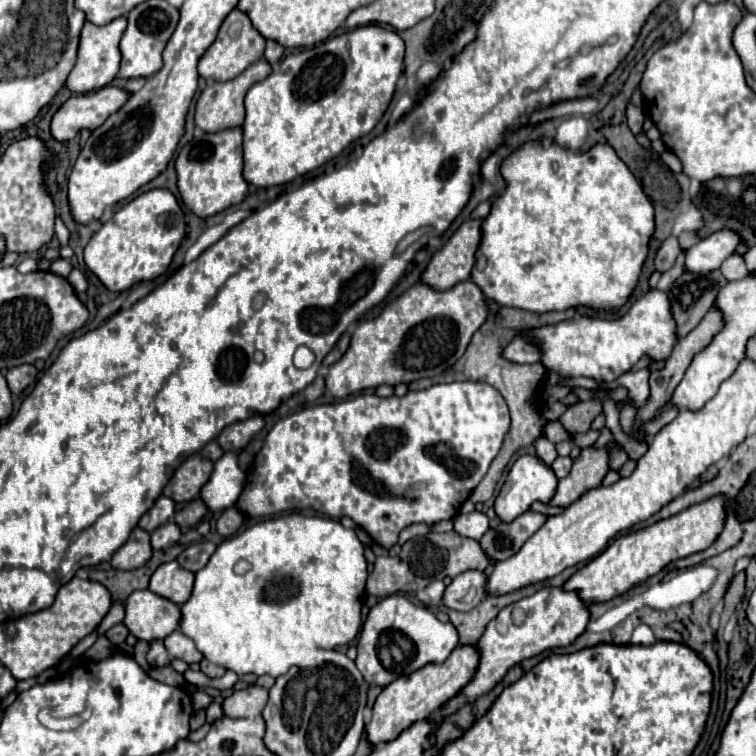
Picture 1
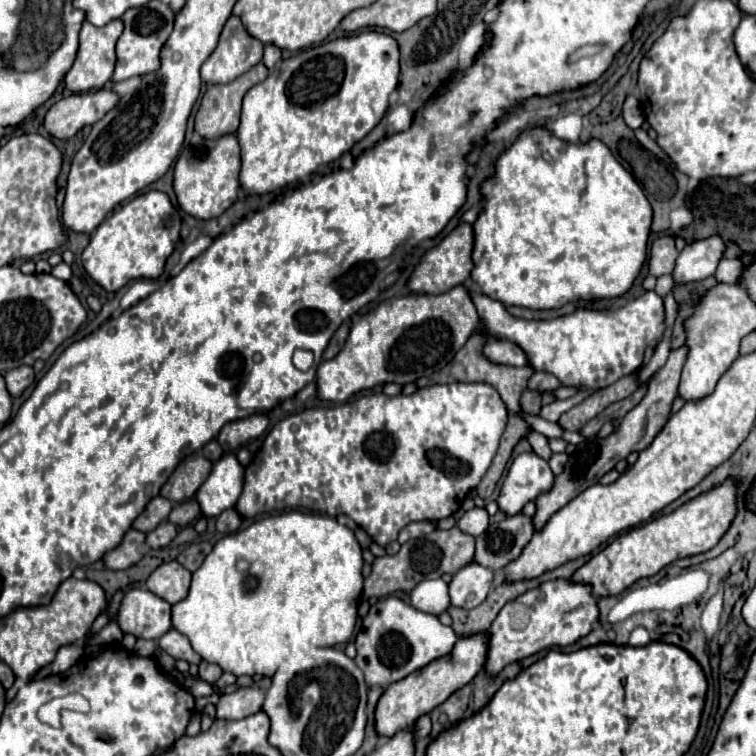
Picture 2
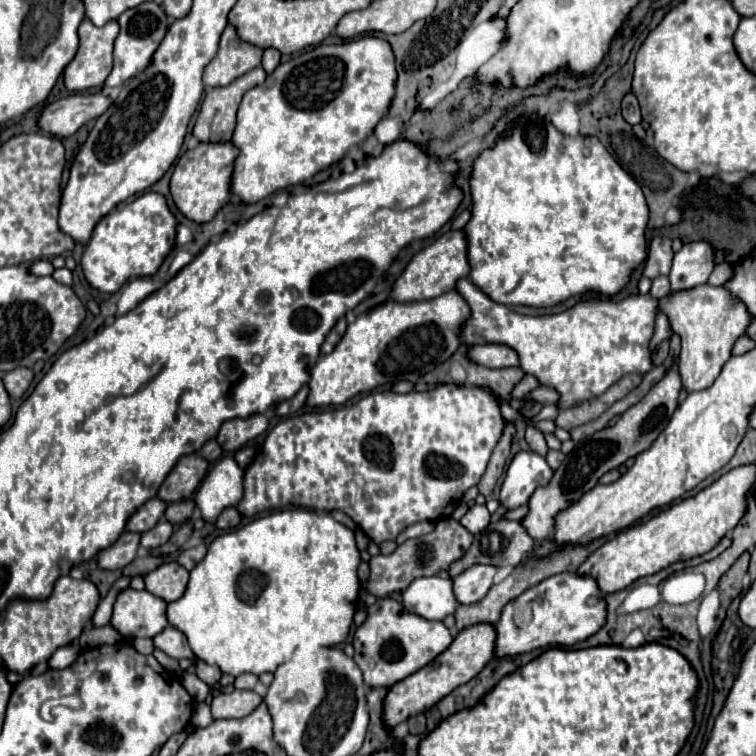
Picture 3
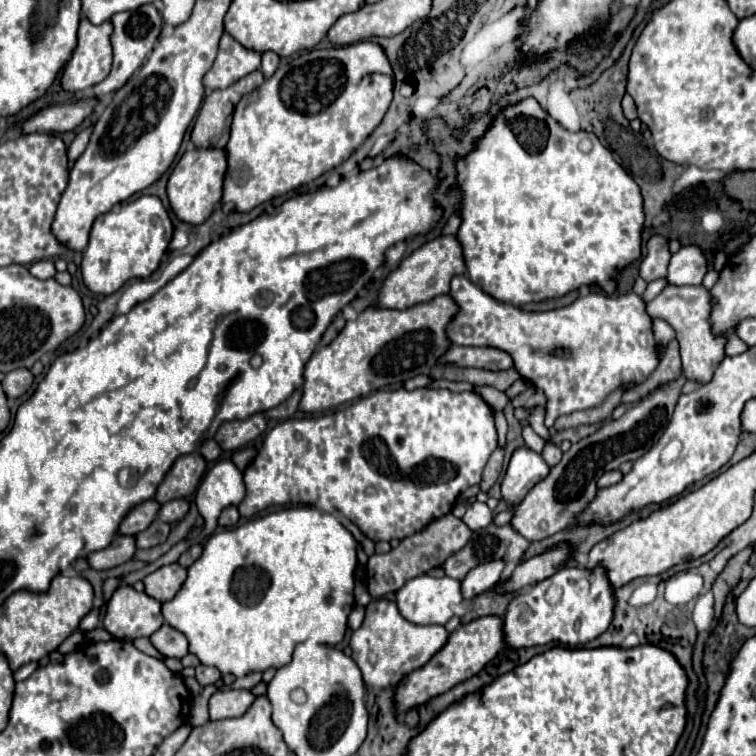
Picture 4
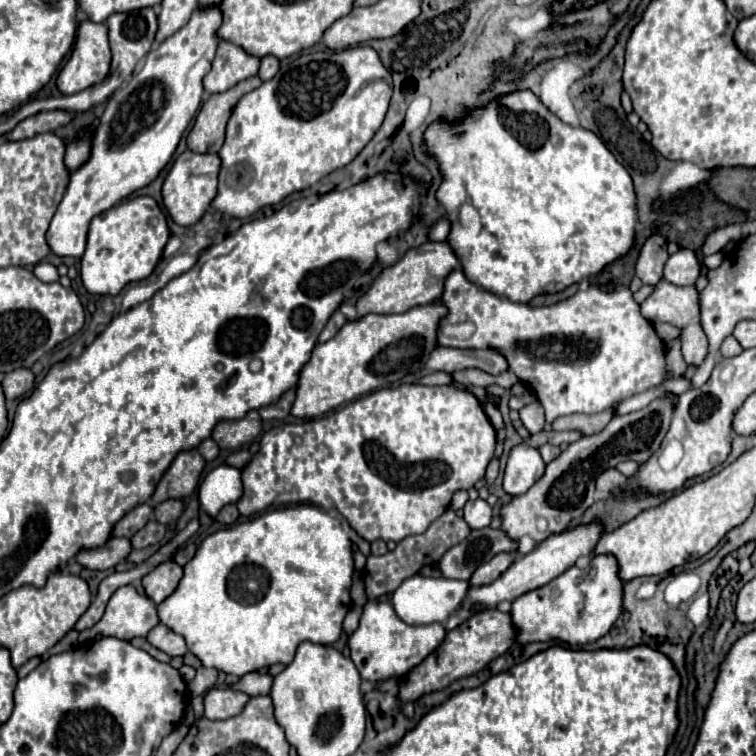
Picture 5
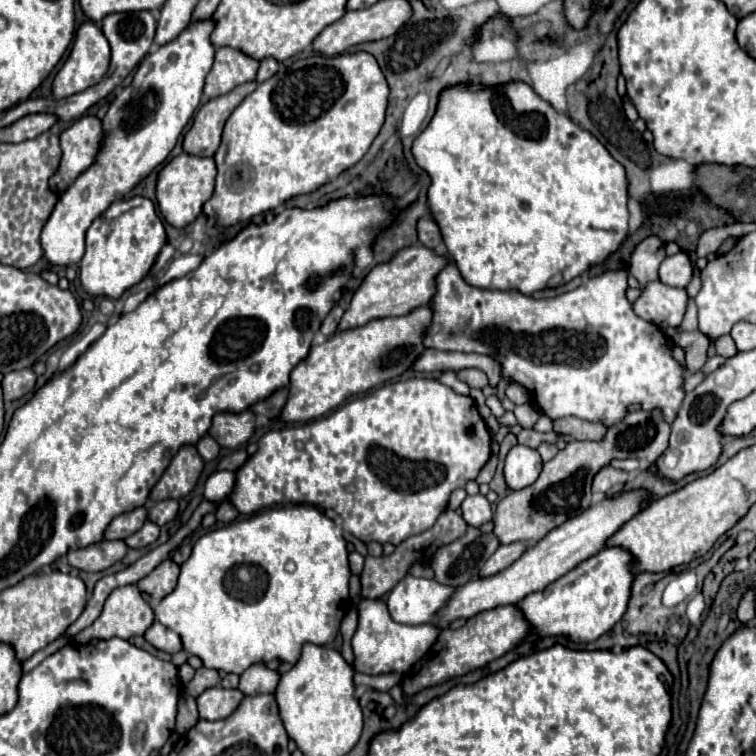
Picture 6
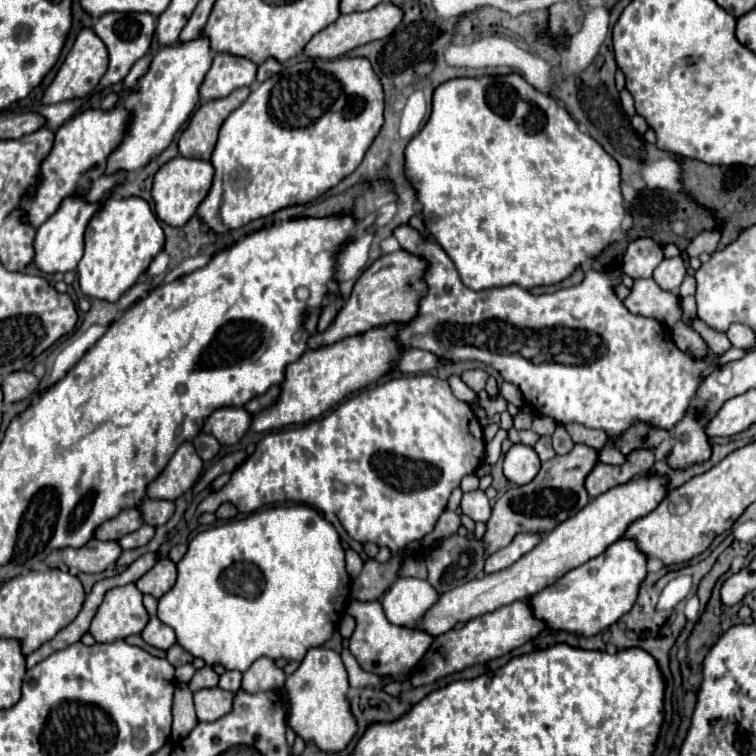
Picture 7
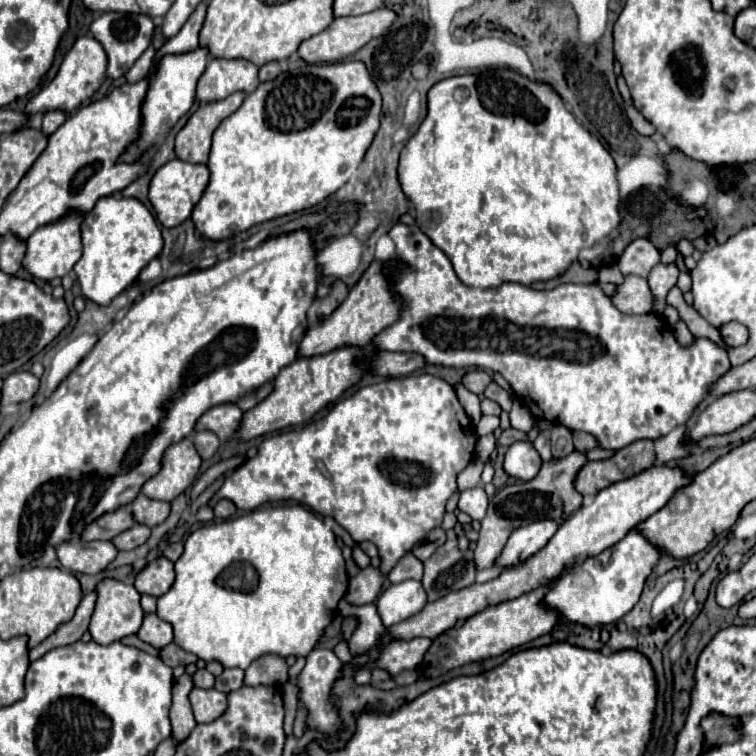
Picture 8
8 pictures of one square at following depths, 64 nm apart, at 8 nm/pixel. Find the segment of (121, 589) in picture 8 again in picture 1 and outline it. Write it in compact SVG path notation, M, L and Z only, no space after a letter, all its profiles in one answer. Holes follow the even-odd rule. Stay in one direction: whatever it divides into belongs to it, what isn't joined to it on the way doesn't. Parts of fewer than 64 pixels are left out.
M150 590L132 592L124 608L124 624L138 640L162 640L180 628L180 606Z

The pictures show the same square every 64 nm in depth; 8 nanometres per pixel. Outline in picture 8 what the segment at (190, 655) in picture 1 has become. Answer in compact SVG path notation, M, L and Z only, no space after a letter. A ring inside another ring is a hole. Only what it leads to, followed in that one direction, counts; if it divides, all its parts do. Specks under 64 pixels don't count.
M146 614L142 628L138 630L138 638L152 644L154 648L164 648L174 640L174 632L172 626L160 620L156 614Z

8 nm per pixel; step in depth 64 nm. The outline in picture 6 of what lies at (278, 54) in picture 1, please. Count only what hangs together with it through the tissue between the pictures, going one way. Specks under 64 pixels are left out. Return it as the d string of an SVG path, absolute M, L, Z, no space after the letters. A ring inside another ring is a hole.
M264 58L264 60L260 62L260 68L258 68L258 76L256 76L256 80L258 80L258 82L264 82L264 80L272 78L276 72L278 72L278 62L276 62L274 58Z

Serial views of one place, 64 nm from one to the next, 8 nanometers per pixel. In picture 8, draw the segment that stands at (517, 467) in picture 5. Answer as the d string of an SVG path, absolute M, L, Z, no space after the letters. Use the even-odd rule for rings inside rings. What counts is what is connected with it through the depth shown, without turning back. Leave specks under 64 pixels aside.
M514 442L504 456L504 472L522 482L532 480L540 464L542 460L530 442Z

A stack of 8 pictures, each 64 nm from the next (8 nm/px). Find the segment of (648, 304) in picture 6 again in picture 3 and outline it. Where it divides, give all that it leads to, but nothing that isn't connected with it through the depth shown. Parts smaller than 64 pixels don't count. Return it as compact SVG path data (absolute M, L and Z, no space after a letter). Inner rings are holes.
M702 284L700 288L680 290L672 296L660 298L660 310L666 312L672 330L682 338L680 352L680 376L684 390L700 392L714 384L722 366L732 358L732 348L740 336L746 334L754 316L746 304L736 298L726 286Z

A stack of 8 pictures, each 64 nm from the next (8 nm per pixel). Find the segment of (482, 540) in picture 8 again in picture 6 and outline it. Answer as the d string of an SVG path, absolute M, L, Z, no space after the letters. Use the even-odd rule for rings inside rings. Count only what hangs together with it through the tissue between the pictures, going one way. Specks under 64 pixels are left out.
M660 408L638 410L626 414L620 422L608 426L608 432L602 440L570 442L560 450L550 462L544 464L540 478L518 492L510 492L496 506L494 514L494 534L502 544L512 544L524 538L542 540L550 530L564 524L568 518L574 518L590 508L592 498L592 480L604 468L610 466L616 458L636 458L648 466L668 448L670 424L664 420Z

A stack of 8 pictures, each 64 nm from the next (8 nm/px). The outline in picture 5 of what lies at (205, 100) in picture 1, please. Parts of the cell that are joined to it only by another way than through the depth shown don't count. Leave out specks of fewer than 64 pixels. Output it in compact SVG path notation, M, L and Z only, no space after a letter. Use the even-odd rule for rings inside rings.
M250 76L226 92L212 94L200 108L196 122L188 134L188 148L192 152L218 152L224 144L228 118L238 100L262 84L260 76Z

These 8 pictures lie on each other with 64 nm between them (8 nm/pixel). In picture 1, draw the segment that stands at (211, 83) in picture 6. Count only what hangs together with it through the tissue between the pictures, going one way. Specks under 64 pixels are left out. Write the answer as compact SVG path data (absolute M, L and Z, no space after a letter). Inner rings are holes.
M234 8L222 22L216 40L212 42L212 46L204 52L204 56L198 62L198 74L202 78L214 78L214 80L232 80L236 78L240 72L244 72L250 64L254 64L256 60L262 58L264 54L264 46L266 40L264 36L252 26L250 18L246 12Z

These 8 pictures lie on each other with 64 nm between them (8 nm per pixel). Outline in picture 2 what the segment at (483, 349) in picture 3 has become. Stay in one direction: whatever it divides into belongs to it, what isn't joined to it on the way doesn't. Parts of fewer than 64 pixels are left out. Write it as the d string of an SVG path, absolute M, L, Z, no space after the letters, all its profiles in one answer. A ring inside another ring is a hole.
M494 338L492 342L488 342L484 348L484 354L488 356L488 360L496 364L508 364L508 366L526 366L528 364L526 352L518 344L504 340L504 338L502 340Z

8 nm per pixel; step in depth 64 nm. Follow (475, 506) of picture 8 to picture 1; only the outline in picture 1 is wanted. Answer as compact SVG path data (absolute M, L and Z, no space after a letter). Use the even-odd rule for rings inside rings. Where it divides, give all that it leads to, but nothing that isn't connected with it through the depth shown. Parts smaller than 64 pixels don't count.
M470 512L470 514L458 514L454 518L454 530L460 536L480 540L488 532L488 518L482 512Z

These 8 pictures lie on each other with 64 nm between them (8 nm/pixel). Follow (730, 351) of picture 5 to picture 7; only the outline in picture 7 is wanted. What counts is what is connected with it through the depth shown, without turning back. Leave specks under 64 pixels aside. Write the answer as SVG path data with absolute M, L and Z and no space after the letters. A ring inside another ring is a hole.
M698 318L692 322L692 328L706 340L706 344L708 344L708 348L714 352L714 354L724 354L726 350L730 350L730 340L728 340L728 336L726 334L722 334L722 332L714 332L712 328L708 328L704 322L700 322Z

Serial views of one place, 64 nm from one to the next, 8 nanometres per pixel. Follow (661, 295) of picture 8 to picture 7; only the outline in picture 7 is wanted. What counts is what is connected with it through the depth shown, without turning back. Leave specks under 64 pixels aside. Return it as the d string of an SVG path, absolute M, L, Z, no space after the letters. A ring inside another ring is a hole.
M674 256L674 258L666 258L658 264L656 272L654 272L654 280L660 288L664 290L672 290L672 292L678 292L680 284L684 282L686 278L686 266L684 266L684 260L682 256Z

